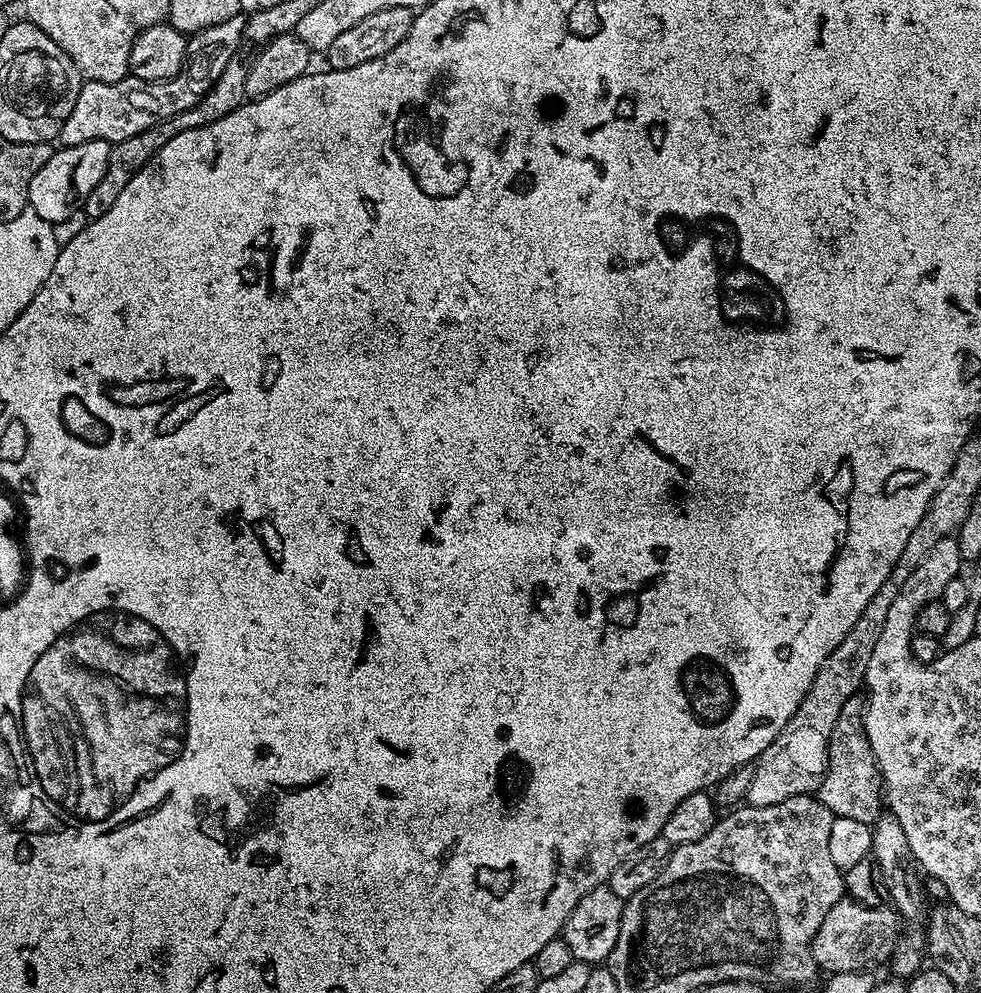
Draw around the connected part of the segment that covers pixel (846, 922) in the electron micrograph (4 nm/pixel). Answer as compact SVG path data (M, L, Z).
M842 899L826 914L818 934L812 940L812 957L817 969L825 973L867 972L876 970L879 964L887 965L892 951L902 935L901 919L895 907L862 906L856 900Z

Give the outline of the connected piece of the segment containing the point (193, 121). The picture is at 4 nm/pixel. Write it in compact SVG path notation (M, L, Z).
M239 59L231 60L226 66L226 70L222 70L216 85L198 101L195 108L182 110L182 114L178 114L174 118L166 118L160 124L150 126L150 130L142 130L142 134L134 134L134 138L126 138L122 142L112 145L106 174L102 174L102 182L98 182L98 186L94 186L94 190L90 190L90 194L84 199L82 205L89 220L102 218L102 214L106 214L106 210L110 210L110 206L114 206L118 194L122 194L122 190L126 190L126 182L130 182L130 178L134 178L134 174L138 174L138 170L142 170L142 166L146 166L150 162L150 158L154 158L156 151L162 146L166 146L166 142L170 142L170 138L174 138L186 130L201 128L210 122L218 122L218 118L226 118L226 114L238 110L240 105L245 103L248 64L240 63Z

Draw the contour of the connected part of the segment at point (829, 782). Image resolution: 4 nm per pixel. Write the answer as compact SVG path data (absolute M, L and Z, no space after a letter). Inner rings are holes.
M851 696L834 722L828 739L828 765L818 789L818 799L832 812L833 817L855 818L858 822L875 824L882 815L882 781L876 765L874 750L864 729L864 700Z

